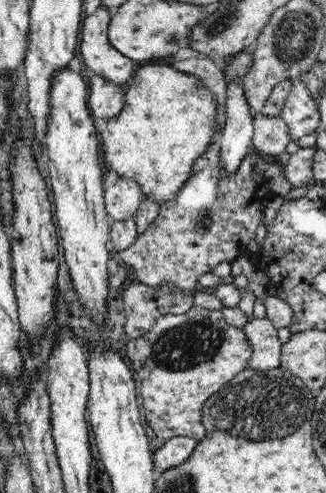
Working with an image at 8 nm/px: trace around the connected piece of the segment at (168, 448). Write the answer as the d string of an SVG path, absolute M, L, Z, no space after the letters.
M174 437L165 441L161 447L152 453L152 464L155 473L176 467L189 459L193 447L198 443L194 438Z

